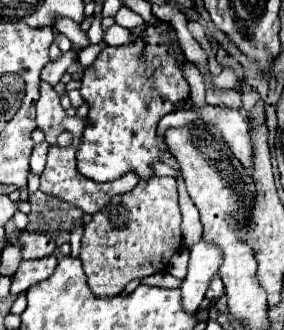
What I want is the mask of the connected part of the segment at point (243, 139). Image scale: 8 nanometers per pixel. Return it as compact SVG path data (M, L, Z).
M217 106L199 108L199 114L205 122L217 126L223 132L225 142L229 144L235 158L253 170L253 146L249 140L249 120L243 110L229 110Z

